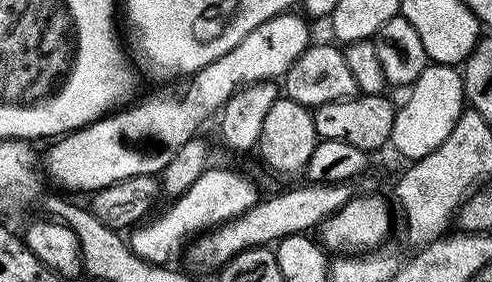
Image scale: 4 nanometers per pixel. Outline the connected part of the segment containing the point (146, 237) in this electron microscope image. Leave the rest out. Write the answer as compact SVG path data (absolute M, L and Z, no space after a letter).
M210 166L203 175L195 178L191 190L187 190L170 203L173 205L154 224L149 224L146 228L138 227L133 232L138 231L133 236L133 248L141 256L154 256L157 260L165 260L172 252L180 253L191 237L233 220L258 202L257 188L247 177L227 168Z

